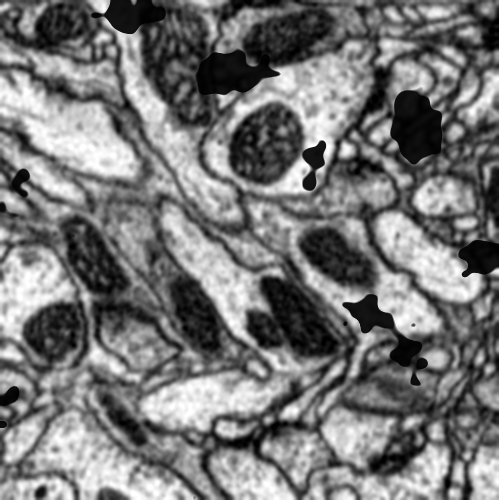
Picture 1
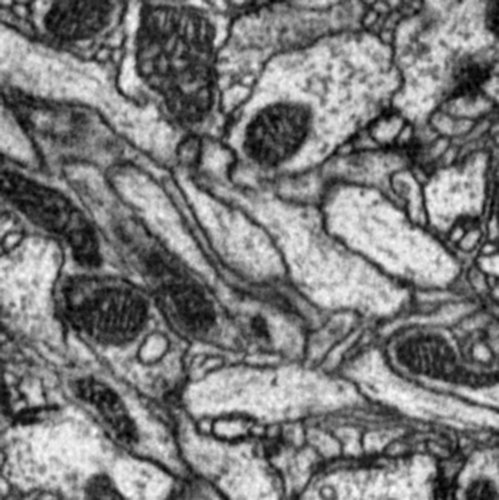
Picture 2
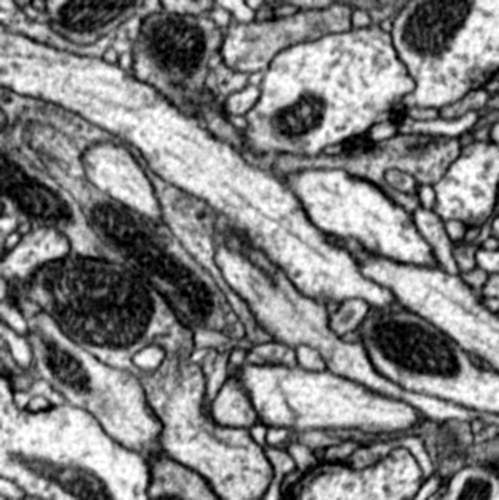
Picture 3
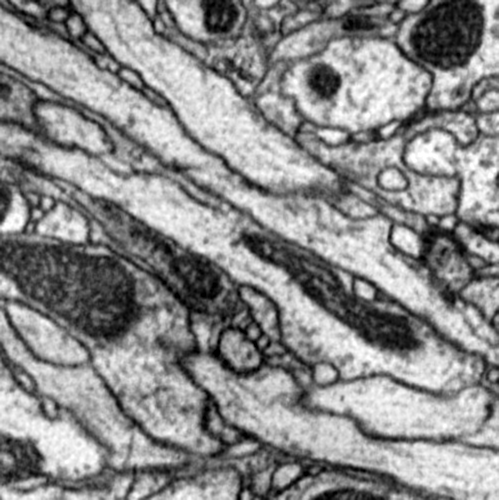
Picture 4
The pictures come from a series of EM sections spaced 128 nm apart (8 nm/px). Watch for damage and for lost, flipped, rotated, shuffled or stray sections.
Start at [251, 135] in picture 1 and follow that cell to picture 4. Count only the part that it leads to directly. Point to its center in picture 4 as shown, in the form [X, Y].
[359, 85]

